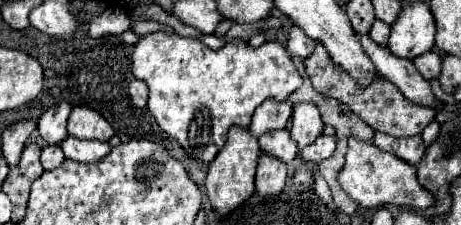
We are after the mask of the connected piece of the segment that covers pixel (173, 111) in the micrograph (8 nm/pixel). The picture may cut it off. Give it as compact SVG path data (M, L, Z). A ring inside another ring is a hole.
M159 30L139 38L139 42L133 46L131 62L135 78L143 80L149 86L147 108L157 120L159 128L171 138L175 138L187 150L189 156L203 162L211 162L215 154L223 148L229 126L239 124L247 128L251 124L255 108L265 98L287 100L289 94L295 92L303 82L293 60L279 42L263 42L259 48L253 48L241 38L231 38L219 50L211 50L197 38L183 38L175 32Z

